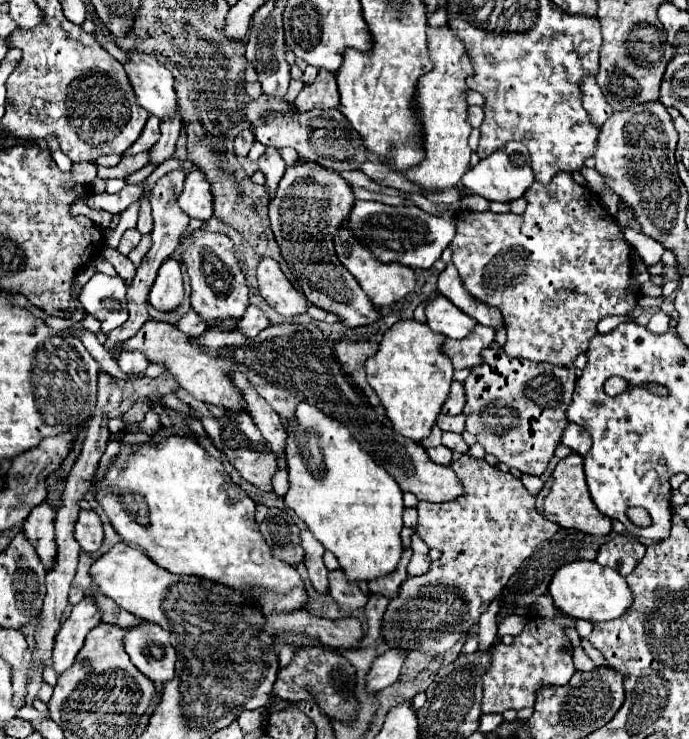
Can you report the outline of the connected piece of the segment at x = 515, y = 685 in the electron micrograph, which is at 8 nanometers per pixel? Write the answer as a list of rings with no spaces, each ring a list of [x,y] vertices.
[[[559,614],[555,622],[543,620],[539,616],[529,616],[527,626],[515,638],[513,644],[497,644],[493,650],[493,664],[489,672],[483,676],[483,712],[505,712],[509,708],[521,710],[525,706],[535,704],[535,690],[543,684],[567,684],[575,672],[571,652],[565,650],[569,646],[569,638],[563,634],[565,626],[573,626],[573,618]]]

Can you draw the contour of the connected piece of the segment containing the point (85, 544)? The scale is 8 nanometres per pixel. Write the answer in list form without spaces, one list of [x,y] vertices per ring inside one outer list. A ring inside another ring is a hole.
[[[83,510],[75,524],[75,540],[81,544],[85,552],[99,550],[103,542],[103,526],[101,518],[93,510]]]

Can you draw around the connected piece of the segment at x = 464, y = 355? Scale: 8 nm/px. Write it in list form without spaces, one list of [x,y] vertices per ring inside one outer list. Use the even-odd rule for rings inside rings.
[[[479,324],[469,336],[461,340],[447,338],[443,344],[443,352],[451,358],[455,370],[473,368],[481,364],[481,350],[487,348],[493,342],[493,338],[495,338],[495,330]]]

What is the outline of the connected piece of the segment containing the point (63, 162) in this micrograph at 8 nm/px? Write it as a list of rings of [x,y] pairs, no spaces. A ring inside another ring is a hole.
[[[49,140],[47,144],[49,144],[49,148],[51,148],[51,156],[53,156],[55,164],[59,166],[59,170],[61,170],[61,172],[69,172],[71,166],[73,166],[73,162],[57,148],[57,142],[55,142],[55,140]]]

